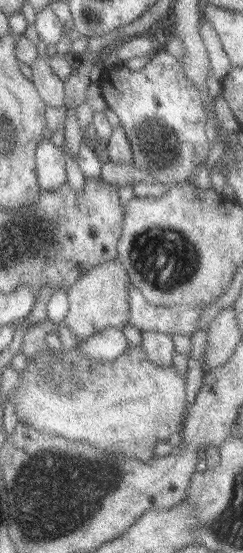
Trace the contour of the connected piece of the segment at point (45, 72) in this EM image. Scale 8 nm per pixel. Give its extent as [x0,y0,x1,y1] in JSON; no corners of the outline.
[28,55,64,108]

